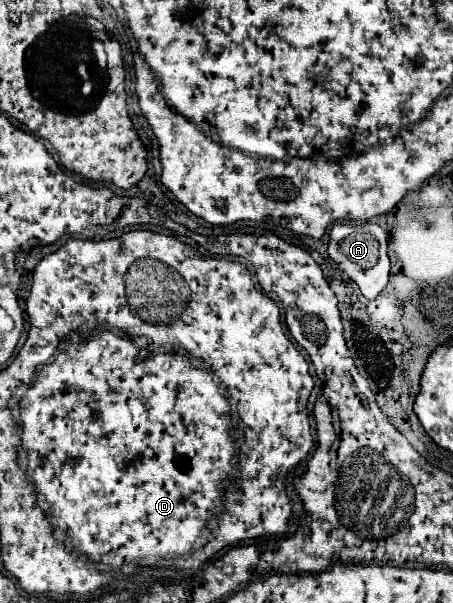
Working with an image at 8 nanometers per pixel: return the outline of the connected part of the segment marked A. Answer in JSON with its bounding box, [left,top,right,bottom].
[328,223,390,299]

